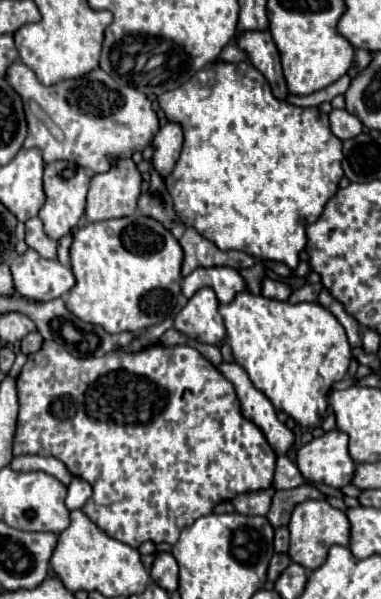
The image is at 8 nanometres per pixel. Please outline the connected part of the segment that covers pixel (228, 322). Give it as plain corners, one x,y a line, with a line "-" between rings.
239,292
233,302
221,304
219,314
225,320
227,338
235,356
235,362
243,366
257,390
261,390
275,410
285,412
301,426
317,426
325,412
327,412
327,394
331,386
349,370
351,362
351,346
345,336
345,328
339,324
339,320
323,308
319,302
279,302
265,296
255,296
251,292

